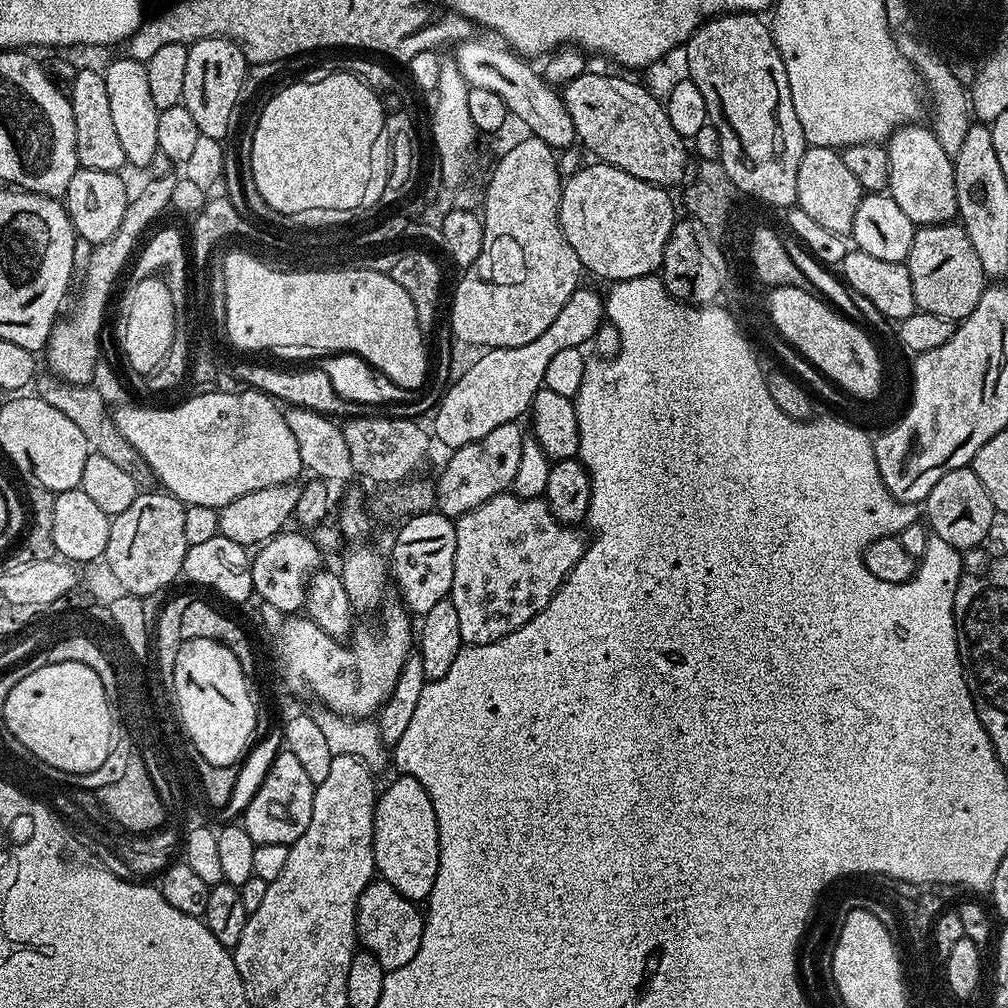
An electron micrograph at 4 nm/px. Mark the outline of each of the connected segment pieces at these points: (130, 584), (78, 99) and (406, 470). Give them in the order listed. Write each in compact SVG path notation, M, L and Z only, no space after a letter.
M141 491L134 498L134 502L130 502L130 506L126 506L126 510L122 510L122 514L111 517L110 542L106 542L106 550L103 554L103 559L108 562L110 570L122 582L127 595L132 598L144 597L156 590L167 589L168 584L174 583L176 576L178 580L184 570L184 559L189 545L184 527L186 505L177 496L172 496L166 491L155 491Z
M81 67L71 77L72 113L74 114L74 138L76 139L76 162L81 168L90 170L110 170L120 172L125 165L122 141L118 139L118 129L110 115L110 94L106 94L103 71Z
M356 416L353 420L346 420L348 419L345 419L342 424L346 450L350 450L352 470L357 477L365 476L366 479L373 480L376 484L396 486L411 477L412 468L418 467L428 456L429 433L427 431L424 433L412 420L399 420L396 416Z

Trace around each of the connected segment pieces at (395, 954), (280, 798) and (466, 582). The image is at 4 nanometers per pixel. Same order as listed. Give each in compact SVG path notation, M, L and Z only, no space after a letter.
M373 879L359 896L356 935L359 945L375 954L386 972L404 966L417 954L424 933L424 916L413 901L398 894L385 880Z
M282 750L274 758L270 770L266 770L266 778L262 778L262 786L258 786L258 794L250 798L250 806L246 806L242 817L242 826L254 843L278 842L291 846L306 834L306 826L310 826L310 813L314 810L315 787L310 782L306 770L302 770L298 758L287 750Z
M501 494L490 498L486 502L482 502L482 506L478 506L474 510L470 510L466 514L462 514L455 521L456 525L456 549L454 550L454 582L450 599L454 610L458 614L458 630L462 634L465 645L470 644L489 644L498 638L502 638L506 634L510 634L514 630L518 630L522 626L526 626L526 622L530 622L530 618L534 618L534 614L538 614L546 606L546 602L550 602L550 598L562 586L562 582L568 577L568 572L575 564L580 561L584 549L586 547L585 537L580 537L576 533L575 527L560 524L554 518L552 511L548 509L548 502L543 498L525 498L522 496L514 496L511 494Z

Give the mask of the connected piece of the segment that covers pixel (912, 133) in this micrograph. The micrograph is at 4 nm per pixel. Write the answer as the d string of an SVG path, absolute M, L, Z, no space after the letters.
M913 122L896 129L886 141L890 158L890 182L888 192L902 206L906 218L910 218L917 226L926 224L947 224L955 221L959 213L958 191L955 189L955 166L948 157L931 127L923 128L923 123Z

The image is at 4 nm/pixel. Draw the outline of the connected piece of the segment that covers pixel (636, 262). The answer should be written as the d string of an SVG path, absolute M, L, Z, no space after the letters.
M591 163L578 169L569 180L567 177L560 189L562 234L566 234L566 242L574 246L574 254L578 254L581 269L611 282L659 273L670 230L678 219L669 193L659 184L651 184L642 178L634 178L634 174L626 174L626 170L618 170L609 164Z

